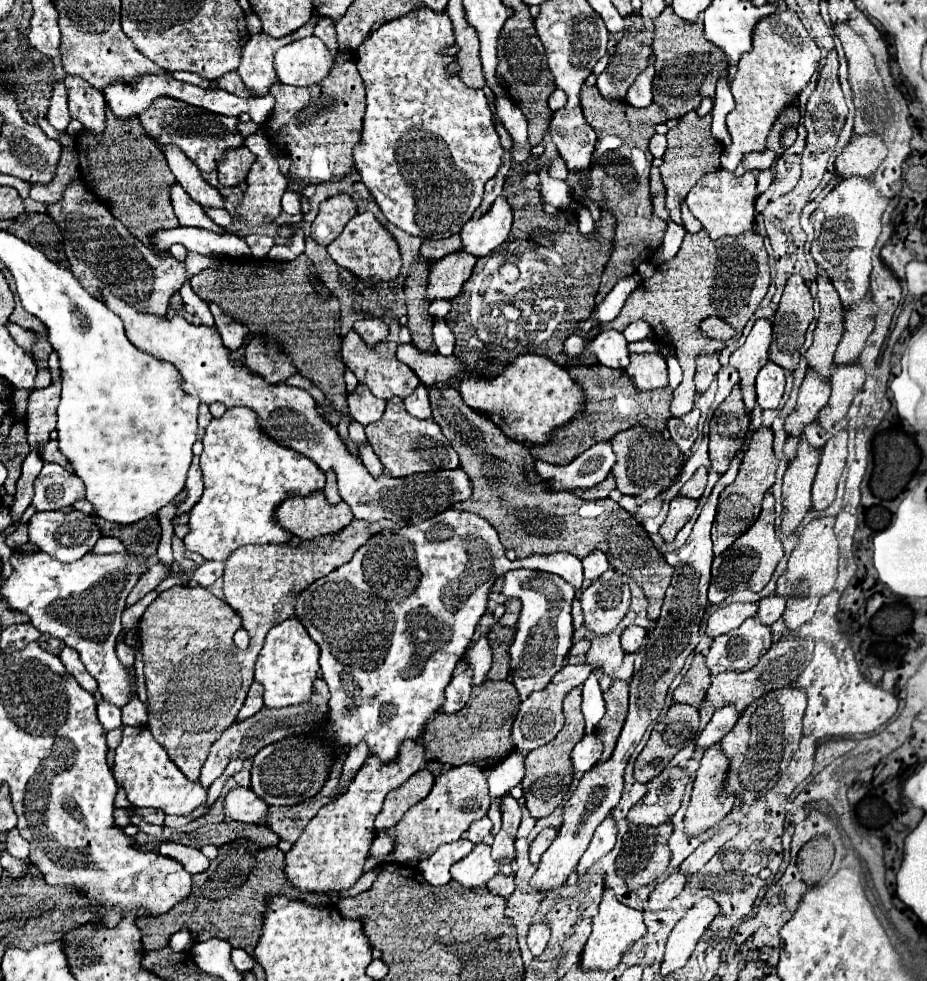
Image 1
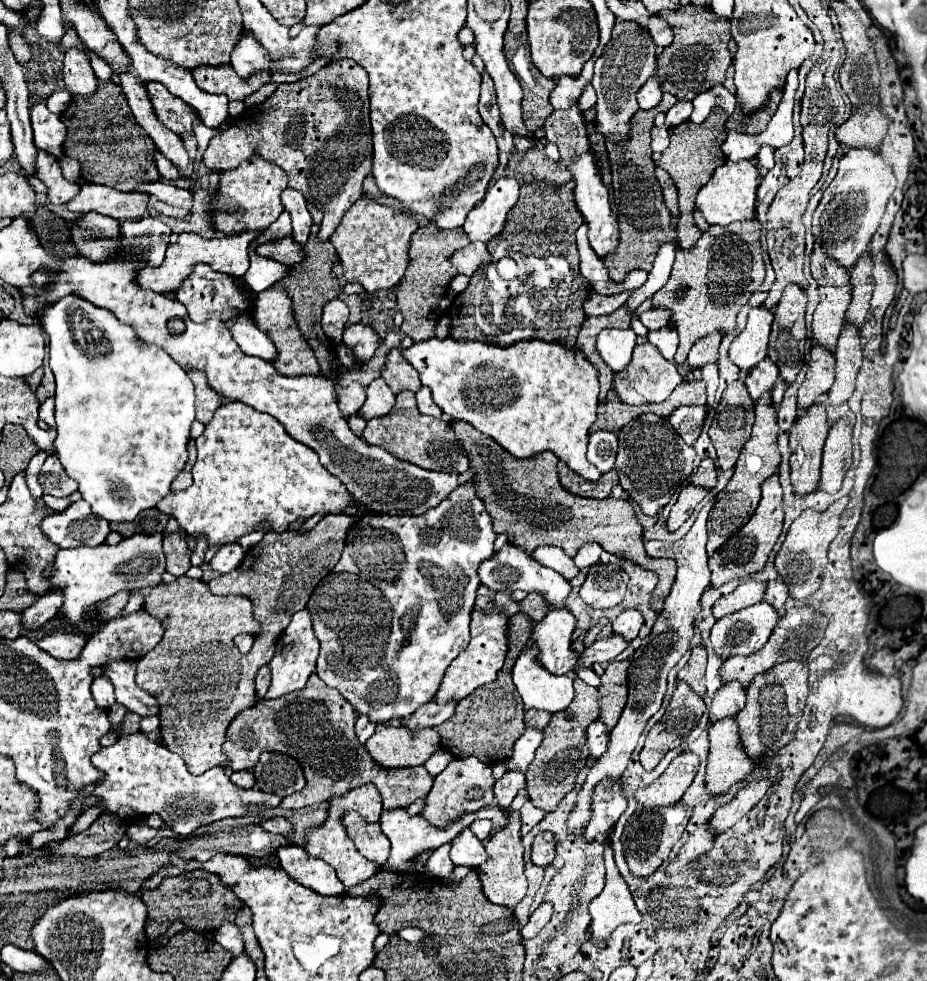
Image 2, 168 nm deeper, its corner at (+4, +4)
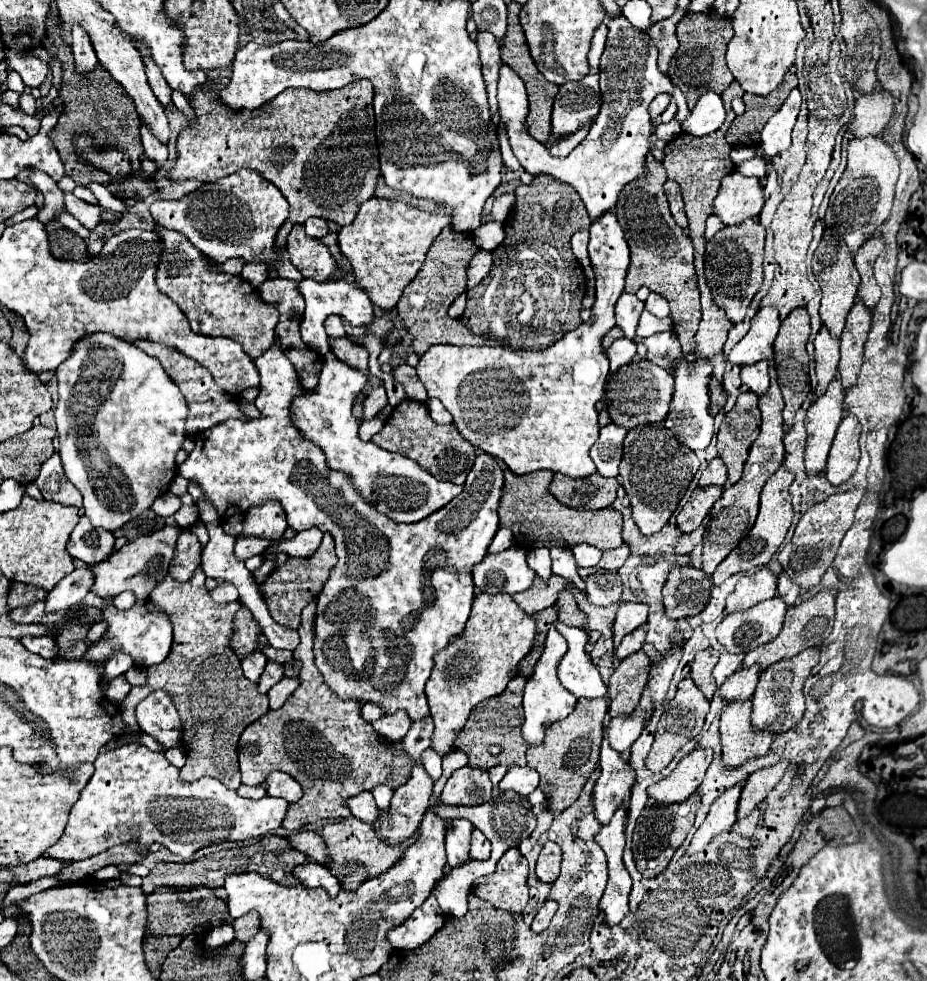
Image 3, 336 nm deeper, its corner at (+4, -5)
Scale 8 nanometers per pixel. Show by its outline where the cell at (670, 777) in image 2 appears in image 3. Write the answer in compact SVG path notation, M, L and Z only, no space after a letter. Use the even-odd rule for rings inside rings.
M694 749L680 759L676 769L662 781L650 785L648 795L662 803L676 803L688 799L704 779L704 773L712 761L712 749Z

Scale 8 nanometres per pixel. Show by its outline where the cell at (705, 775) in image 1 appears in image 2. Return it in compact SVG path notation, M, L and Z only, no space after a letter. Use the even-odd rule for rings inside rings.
M734 718L714 722L708 730L710 752L706 760L704 786L712 796L724 794L752 772L752 762L746 756L736 732Z

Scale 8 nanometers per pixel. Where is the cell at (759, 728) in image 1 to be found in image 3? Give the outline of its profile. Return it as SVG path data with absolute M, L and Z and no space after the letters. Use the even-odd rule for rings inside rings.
M812 647L812 649L800 651L796 657L788 657L784 661L778 661L776 665L770 665L768 669L764 669L760 675L758 687L752 695L752 703L754 703L752 725L758 729L768 729L772 733L782 733L782 731L792 729L804 715L802 687L804 687L808 673L812 671L812 667L818 661L820 661L820 649Z

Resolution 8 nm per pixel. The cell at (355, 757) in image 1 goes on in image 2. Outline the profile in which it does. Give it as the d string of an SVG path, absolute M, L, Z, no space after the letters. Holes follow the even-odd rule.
M358 716L358 720L356 720L356 738L358 738L362 744L374 734L374 730L376 730L376 724L372 724L372 722L368 720L368 716Z

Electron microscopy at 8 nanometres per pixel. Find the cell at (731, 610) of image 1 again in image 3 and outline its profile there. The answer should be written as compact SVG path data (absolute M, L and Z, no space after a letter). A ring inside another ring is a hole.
M762 567L754 573L746 573L736 583L736 589L728 595L726 611L734 613L734 611L750 609L756 603L774 597L776 585L778 585L778 577L768 567Z

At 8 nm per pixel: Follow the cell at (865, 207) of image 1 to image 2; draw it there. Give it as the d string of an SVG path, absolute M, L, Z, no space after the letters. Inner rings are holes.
M850 148L840 160L838 174L826 186L826 192L814 212L812 234L820 240L826 256L832 256L842 268L852 270L856 262L868 252L870 238L880 226L880 218L886 210L886 202L896 188L892 168L868 148Z

